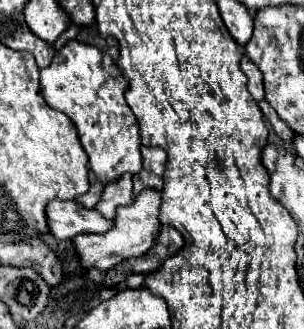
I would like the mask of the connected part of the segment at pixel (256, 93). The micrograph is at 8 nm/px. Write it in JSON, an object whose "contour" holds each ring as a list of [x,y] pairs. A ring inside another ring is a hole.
{"contour":[[[242,57],[242,61],[240,61],[240,69],[248,77],[248,91],[250,91],[250,95],[256,101],[262,101],[264,99],[264,85],[262,85],[262,73],[260,73],[260,69],[252,61],[248,61],[246,57]]]}

